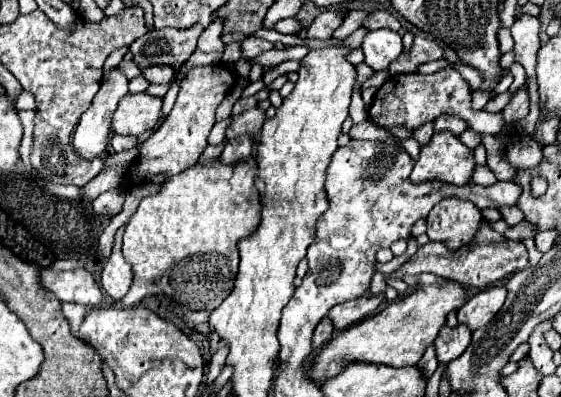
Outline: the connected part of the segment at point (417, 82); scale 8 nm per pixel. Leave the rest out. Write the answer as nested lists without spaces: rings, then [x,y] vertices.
[[[444,67],[430,75],[420,75],[420,73],[392,75],[378,89],[378,93],[368,109],[368,121],[374,123],[376,127],[384,127],[384,129],[404,127],[408,131],[416,131],[424,123],[432,123],[440,115],[456,115],[456,117],[468,121],[474,131],[490,133],[490,135],[498,135],[504,125],[504,119],[500,113],[488,113],[488,111],[474,113],[472,111],[470,85],[452,67]]]

